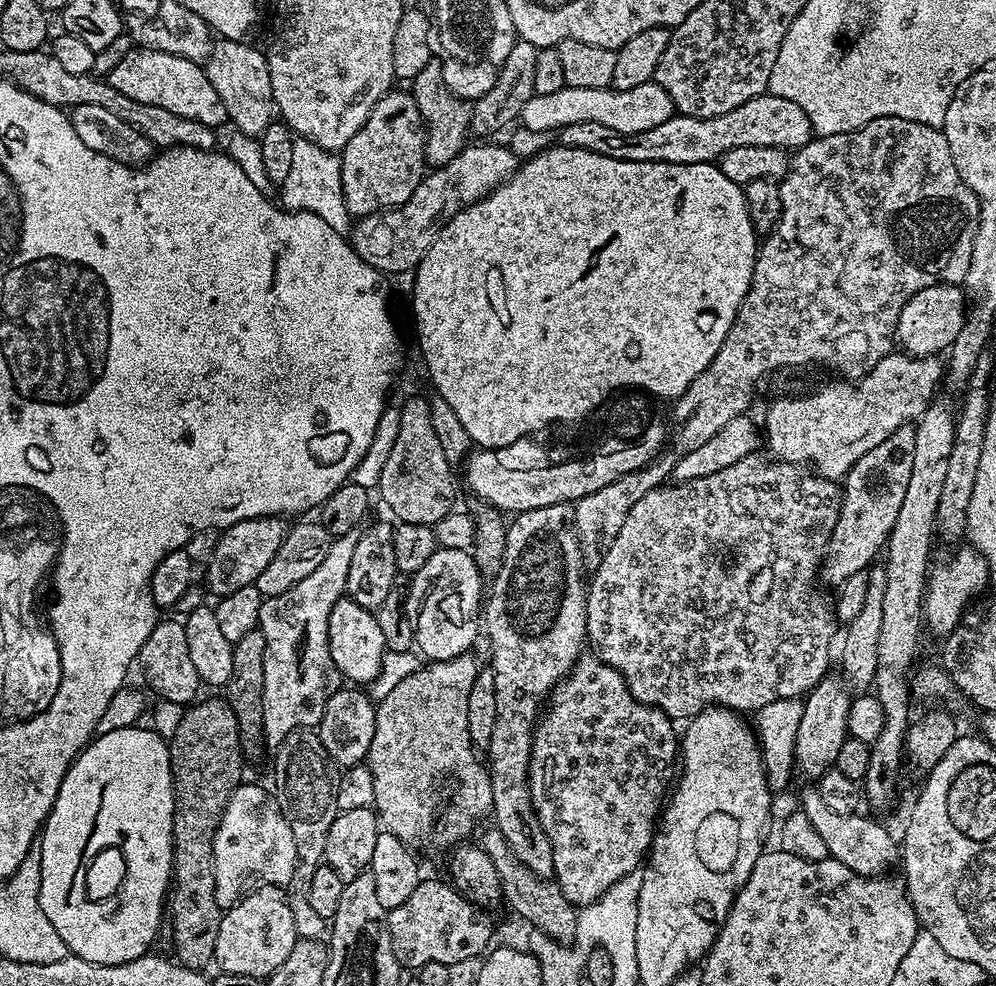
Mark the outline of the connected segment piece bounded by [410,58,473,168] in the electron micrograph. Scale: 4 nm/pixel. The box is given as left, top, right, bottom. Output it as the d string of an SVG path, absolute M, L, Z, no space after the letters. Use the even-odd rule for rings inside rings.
M436 58L422 66L422 70L410 82L410 91L424 129L425 161L432 168L441 168L466 147L470 136L473 105L469 101L458 99L446 86L446 82L442 82L442 64Z

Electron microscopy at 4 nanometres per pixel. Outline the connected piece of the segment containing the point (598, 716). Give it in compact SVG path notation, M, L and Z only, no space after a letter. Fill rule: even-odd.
M581 655L575 666L568 671L567 677L556 685L536 725L536 732L532 735L532 770L530 773L532 806L536 810L536 817L546 838L550 838L550 846L554 854L554 882L562 890L562 894L566 894L566 898L573 906L594 903L598 898L602 898L602 894L606 894L606 890L610 890L610 886L614 886L614 882L626 878L645 863L646 853L652 847L652 837L656 834L658 821L662 815L662 805L665 803L666 793L669 791L668 779L671 776L673 779L674 769L678 764L678 732L672 729L675 728L673 720L662 710L638 702L634 698L634 694L630 694L620 672L605 664L599 655L591 655Z

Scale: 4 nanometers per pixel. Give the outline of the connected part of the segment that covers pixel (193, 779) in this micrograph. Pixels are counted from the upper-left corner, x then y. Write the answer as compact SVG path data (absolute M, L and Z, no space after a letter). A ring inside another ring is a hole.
M227 699L203 700L193 703L185 711L168 745L174 790L174 887L170 892L172 948L176 951L175 959L182 966L197 970L207 969L207 964L211 965L216 958L222 909L216 897L214 882L214 834L218 830L218 822L222 822L230 794L245 779L246 765L245 754L240 749L238 718L234 718L234 710L230 710Z

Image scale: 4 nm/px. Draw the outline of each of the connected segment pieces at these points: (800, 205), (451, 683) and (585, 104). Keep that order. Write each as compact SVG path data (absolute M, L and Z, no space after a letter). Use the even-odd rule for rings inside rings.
M874 118L866 126L862 126L853 132L846 134L830 134L829 136L816 136L806 146L795 149L791 157L788 173L783 180L779 181L780 197L782 198L782 210L780 217L776 219L776 227L767 233L768 240L759 245L756 261L754 262L754 274L750 286L746 290L746 298L734 318L734 326L730 326L730 334L722 342L718 354L714 354L714 362L690 382L690 386L684 391L683 396L675 401L676 429L670 432L670 448L656 457L655 461L647 464L642 470L634 470L630 474L622 474L618 482L610 482L610 486L602 486L602 490L594 490L594 494L586 494L586 498L575 501L574 504L574 531L580 539L580 552L584 555L589 565L595 566L602 562L610 542L618 538L618 530L622 530L622 522L626 522L626 514L641 500L650 490L661 487L671 477L672 467L676 465L678 457L686 455L690 450L698 450L708 439L714 438L726 422L745 415L752 404L752 383L763 378L767 372L776 372L779 368L804 368L807 364L825 364L828 368L837 368L843 379L848 382L861 380L883 356L888 356L894 350L896 340L896 327L898 318L902 314L902 306L918 294L918 290L926 290L926 286L935 284L963 285L966 278L966 270L970 270L970 250L974 250L974 234L978 230L978 218L980 217L980 203L975 194L962 182L958 174L958 166L954 166L954 158L950 158L950 146L946 142L943 131L931 128L922 122L910 122L906 118Z
M465 654L450 658L448 661L431 661L420 666L416 672L403 678L398 686L387 694L384 700L376 704L376 721L374 722L374 742L370 742L368 759L366 761L370 774L374 776L374 811L382 825L383 831L394 834L403 844L408 845L413 850L420 848L446 848L469 839L472 827L476 820L486 817L492 811L492 791L490 790L490 774L488 773L485 761L476 757L477 745L473 744L470 738L470 726L466 723L466 702L470 699L470 690L476 681L478 663L472 654Z
M649 82L642 86L634 86L634 90L616 90L609 86L598 90L582 90L581 88L565 87L555 94L534 94L529 101L522 106L519 115L519 123L530 131L550 131L555 133L561 128L570 126L574 122L598 122L602 126L610 126L610 130L618 130L622 134L642 134L642 130L654 130L654 126L662 126L676 112L674 102L666 90L655 82Z

